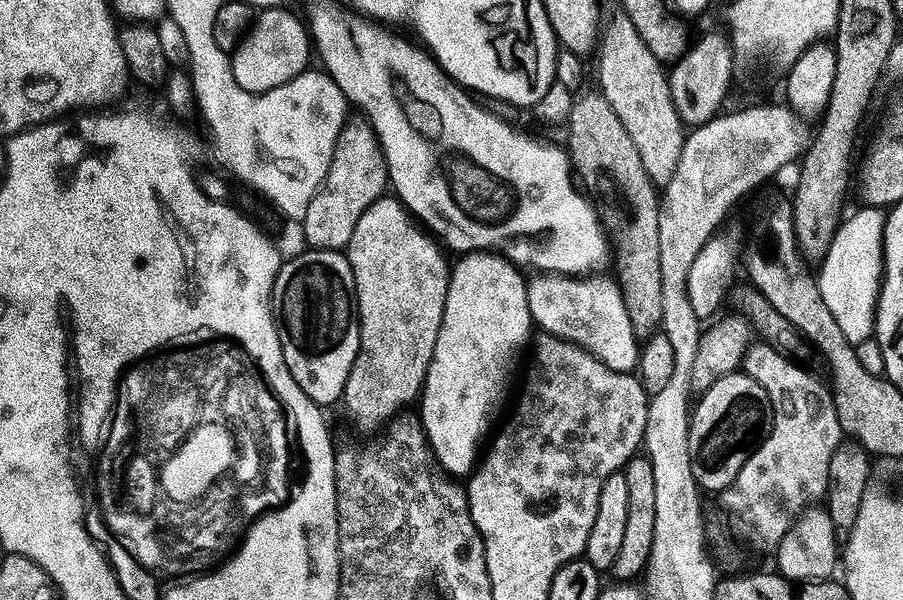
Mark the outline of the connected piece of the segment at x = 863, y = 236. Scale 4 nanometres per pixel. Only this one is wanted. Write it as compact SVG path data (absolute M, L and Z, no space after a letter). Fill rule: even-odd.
M884 208L859 209L837 228L830 250L819 261L818 283L822 302L830 306L830 314L838 321L842 334L854 345L873 335L876 326L876 299L880 296L880 281L884 275Z

